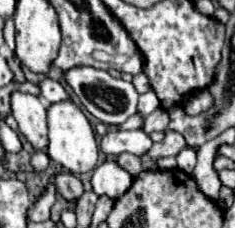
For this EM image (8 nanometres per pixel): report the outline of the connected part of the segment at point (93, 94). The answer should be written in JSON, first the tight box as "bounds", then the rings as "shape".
{"bounds":[65,67,139,125],"shape":[[[79,67],[79,69],[69,69],[65,71],[67,83],[71,85],[73,93],[79,97],[79,101],[83,103],[83,107],[97,117],[99,121],[103,121],[105,125],[121,125],[127,117],[131,117],[137,111],[137,99],[139,93],[135,91],[133,83],[123,81],[123,79],[115,79],[111,77],[107,71],[101,69],[93,69],[93,67]]]}

